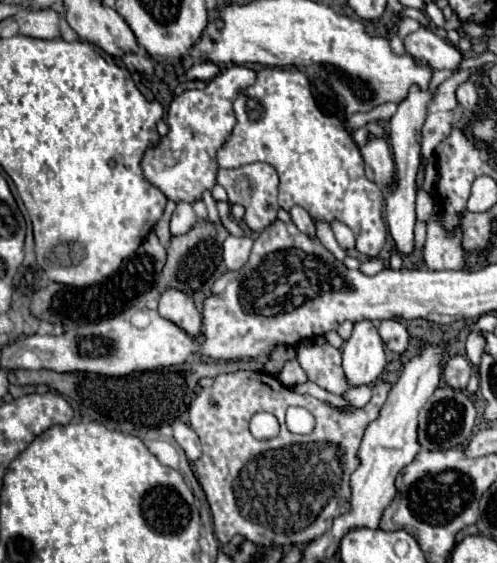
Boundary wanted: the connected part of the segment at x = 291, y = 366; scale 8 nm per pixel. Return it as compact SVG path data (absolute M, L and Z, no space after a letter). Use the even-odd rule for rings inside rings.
M292 358L292 360L288 360L288 362L284 364L284 368L282 368L278 380L280 380L284 386L294 386L294 384L302 384L302 382L306 382L308 378L306 378L304 370L300 368L298 360Z

